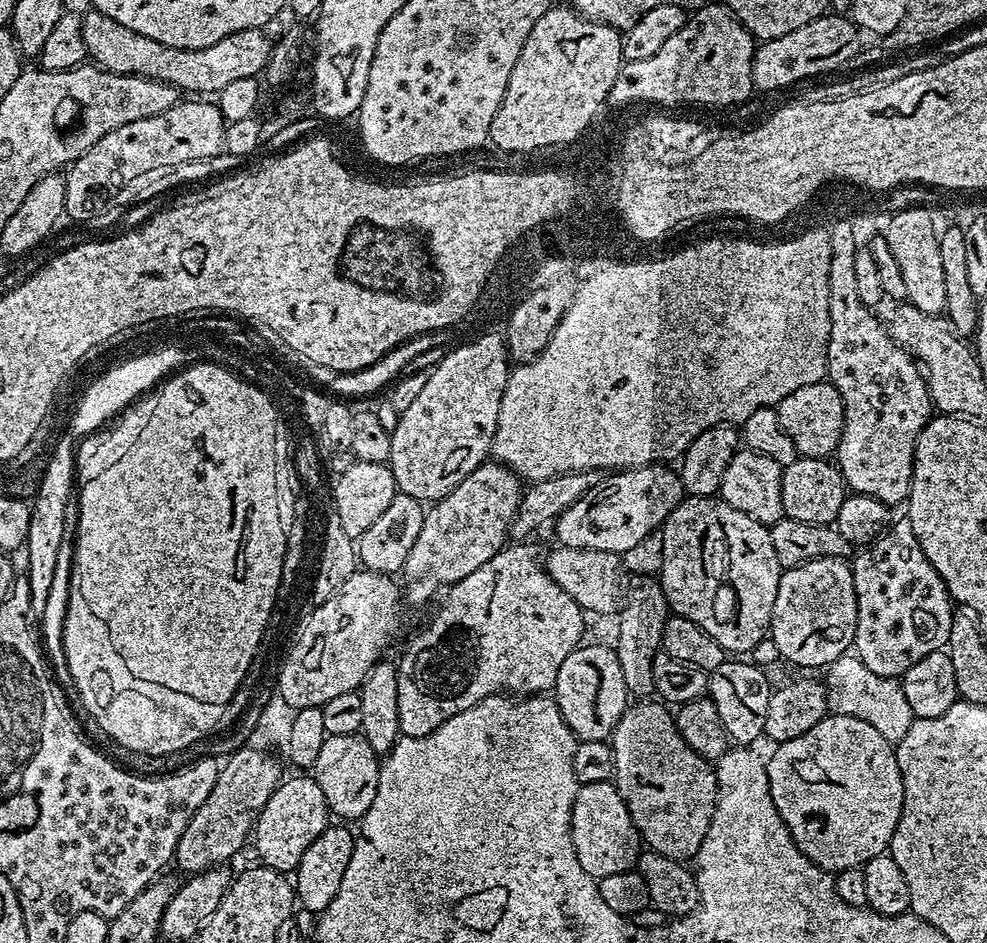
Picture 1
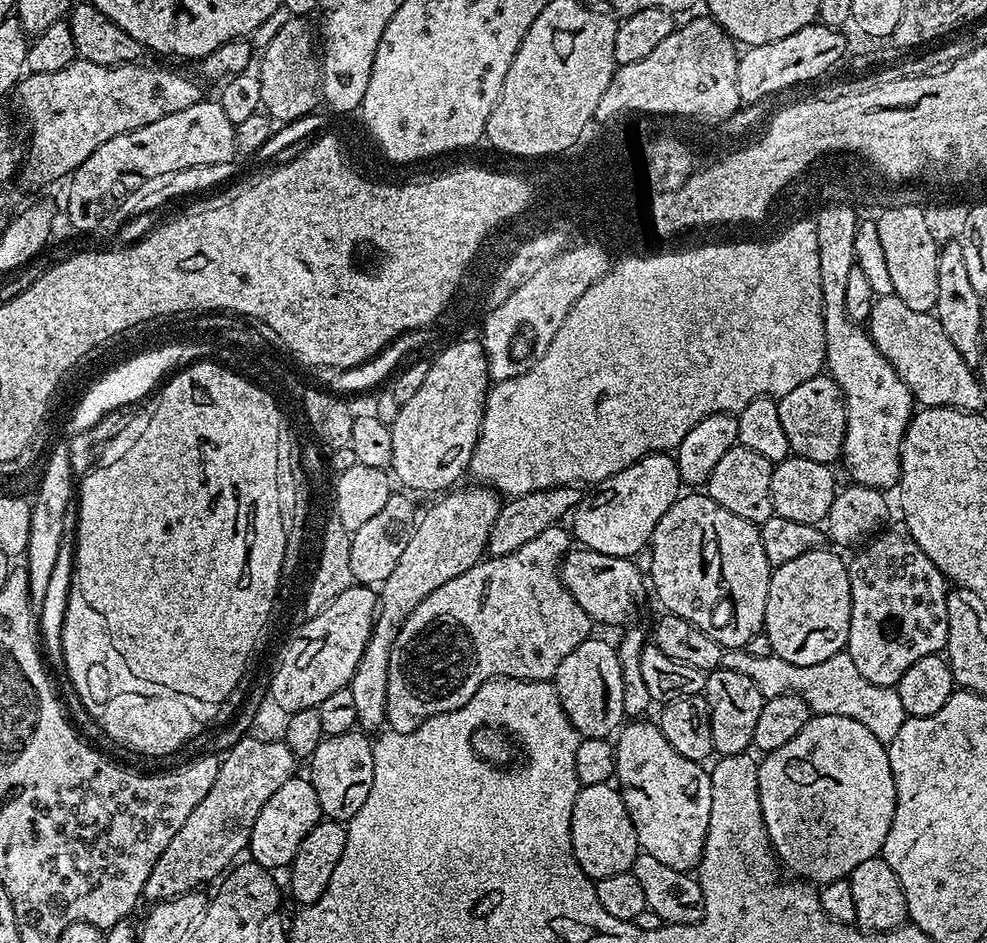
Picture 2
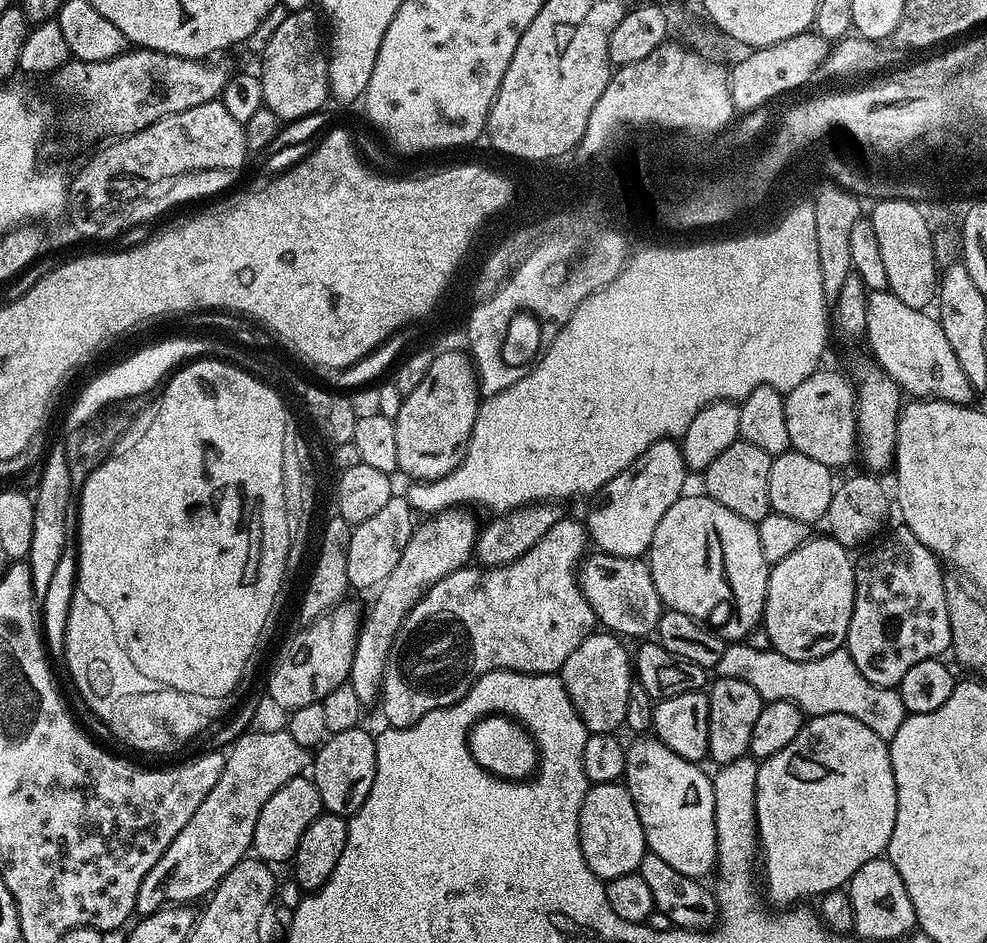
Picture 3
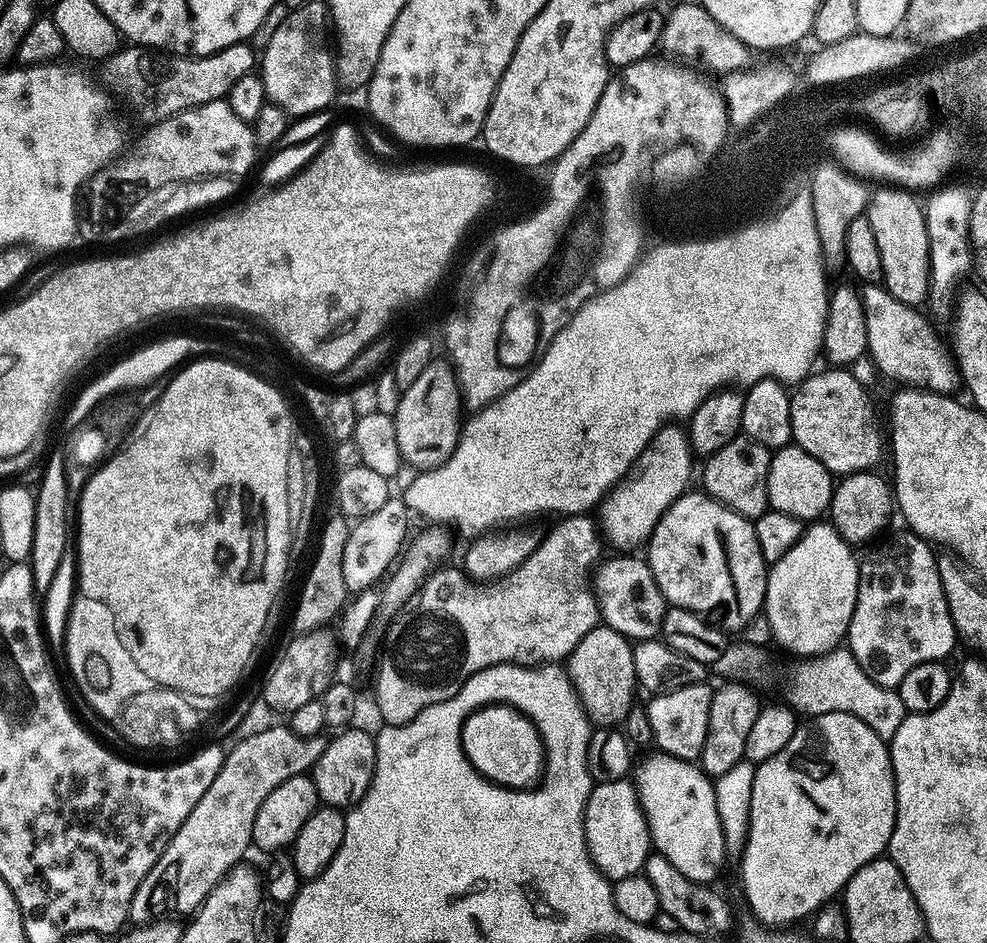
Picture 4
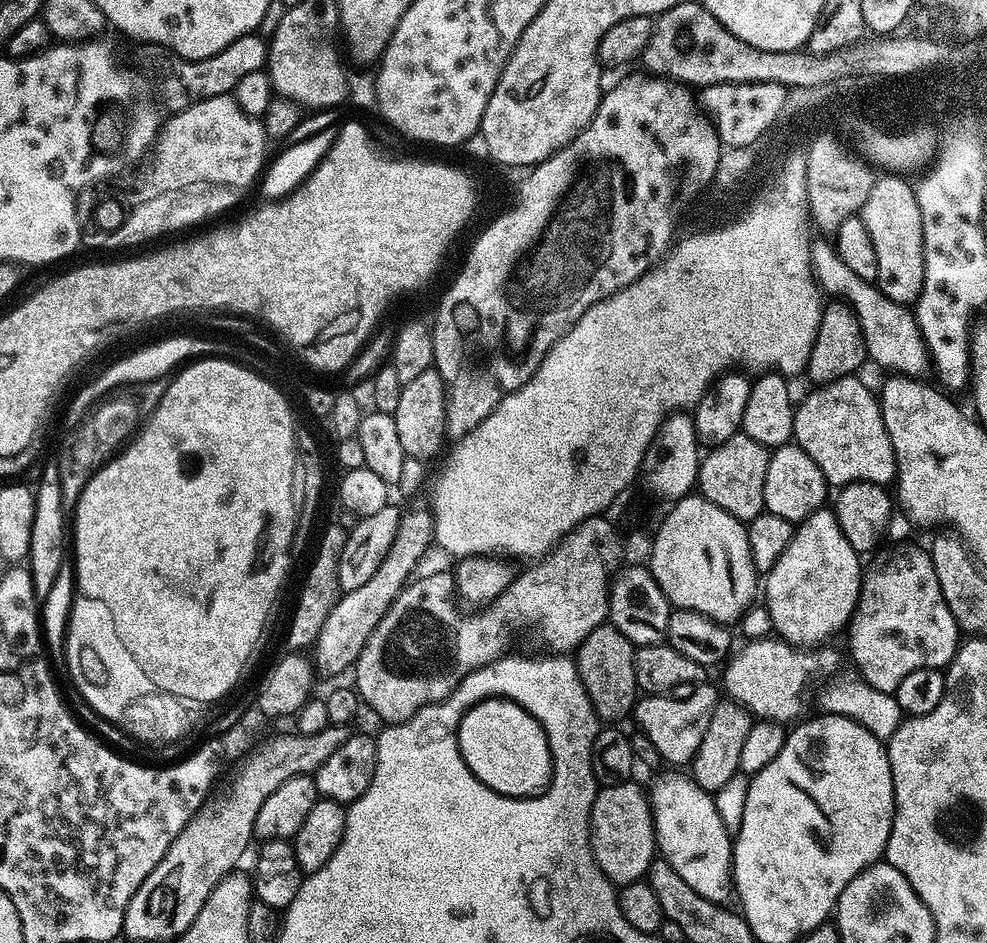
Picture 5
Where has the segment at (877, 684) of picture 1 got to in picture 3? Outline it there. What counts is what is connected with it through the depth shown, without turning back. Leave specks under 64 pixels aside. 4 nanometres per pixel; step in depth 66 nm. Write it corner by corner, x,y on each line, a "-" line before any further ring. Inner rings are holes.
732,642
725,647
722,658
718,658
714,672
717,677
750,682
764,701
785,700
808,718
826,714
846,714
850,718
858,718
862,726
870,726
870,730
874,730
874,734
885,742
890,742
894,734
898,734
898,726
902,726
906,715
899,691
895,687
883,688
867,681
846,647
822,658
791,660
772,648
754,650
754,646
747,642

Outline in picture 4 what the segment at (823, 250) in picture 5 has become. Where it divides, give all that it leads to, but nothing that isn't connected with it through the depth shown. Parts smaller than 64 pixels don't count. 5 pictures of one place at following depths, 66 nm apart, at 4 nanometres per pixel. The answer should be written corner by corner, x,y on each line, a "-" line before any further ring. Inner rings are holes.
882,286
868,290
862,296
864,314
866,316
866,338
868,339
867,355
872,356
876,368
884,376
913,388
922,388
930,392
955,393
958,380
948,369
950,360
944,357
940,344
936,341
924,316
911,304
898,302
894,294
890,294

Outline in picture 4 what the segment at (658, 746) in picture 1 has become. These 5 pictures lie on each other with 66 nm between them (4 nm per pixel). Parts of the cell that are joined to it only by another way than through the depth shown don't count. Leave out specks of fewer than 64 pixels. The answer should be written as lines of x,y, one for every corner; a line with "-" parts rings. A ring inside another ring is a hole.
653,751
653,756
648,756
644,761
639,761
634,772
636,793
640,799
640,805
644,811
644,817
648,823
648,834
652,838
652,848
659,855
670,862
686,878
690,878
695,884
711,885
711,880
720,872
724,864
724,831
722,822
718,818
718,806
716,805
716,789
713,781
695,763
680,760
677,756
669,756
667,752

